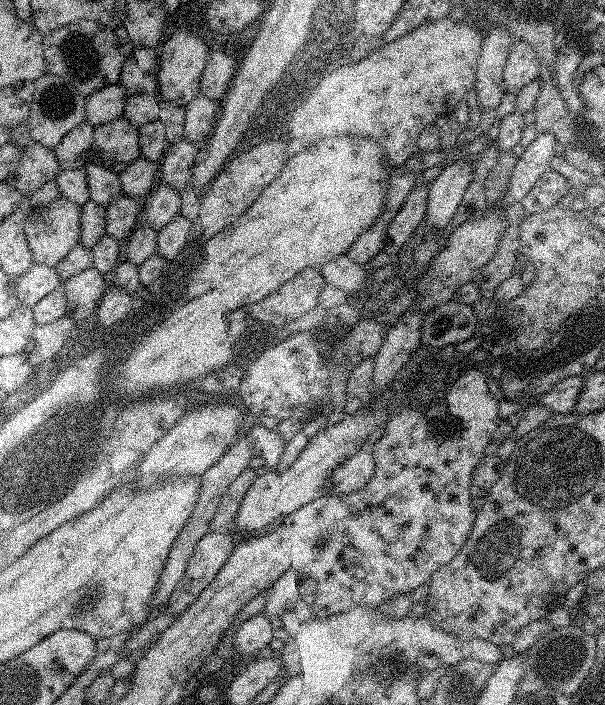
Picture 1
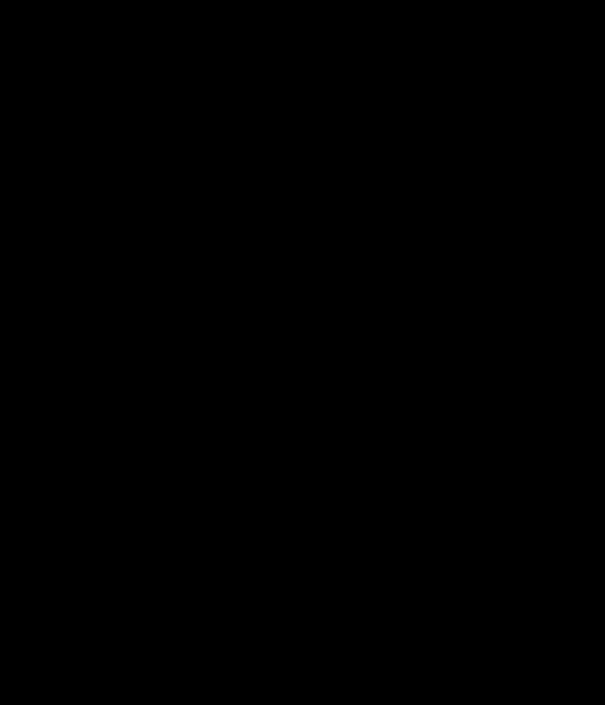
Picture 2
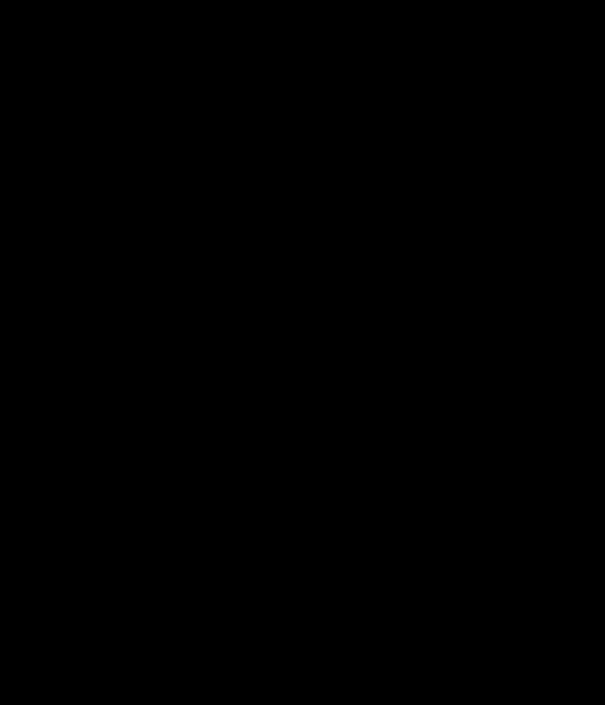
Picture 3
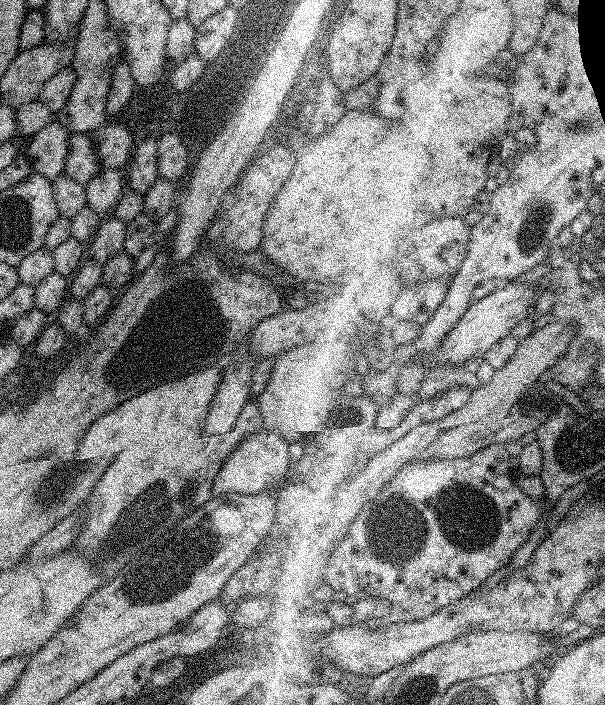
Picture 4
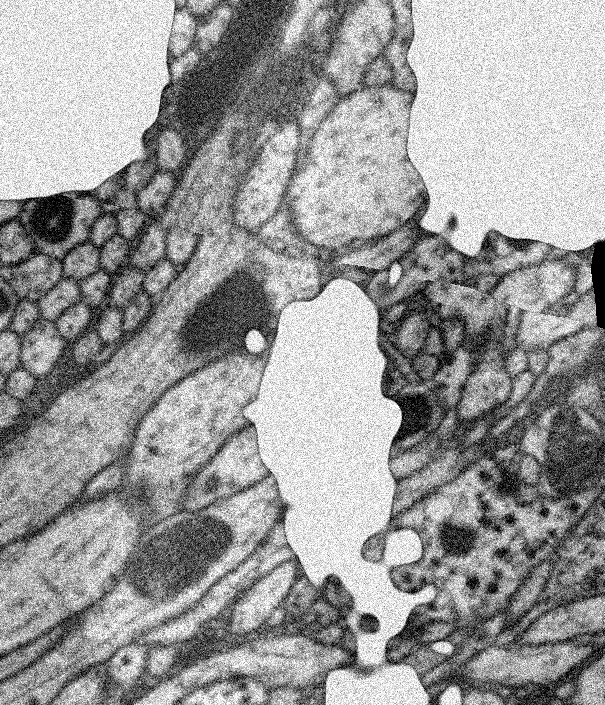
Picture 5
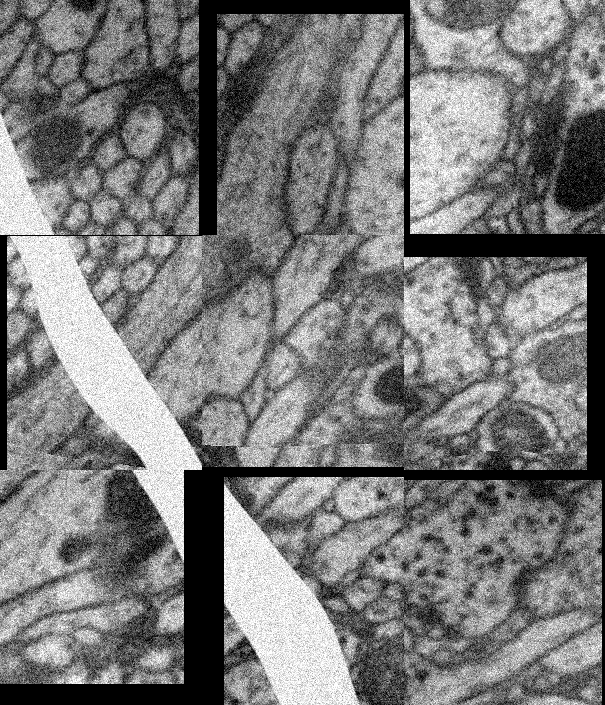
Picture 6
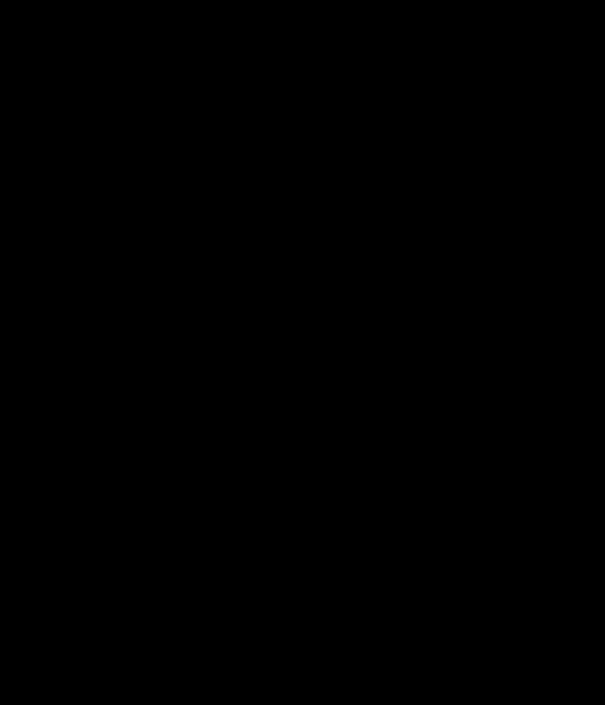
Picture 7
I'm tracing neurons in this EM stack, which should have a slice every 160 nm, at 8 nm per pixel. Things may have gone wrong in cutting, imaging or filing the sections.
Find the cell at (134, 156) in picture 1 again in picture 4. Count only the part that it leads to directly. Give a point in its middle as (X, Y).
(83, 165)

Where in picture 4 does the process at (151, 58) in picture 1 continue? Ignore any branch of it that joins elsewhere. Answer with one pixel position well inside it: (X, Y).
(98, 50)

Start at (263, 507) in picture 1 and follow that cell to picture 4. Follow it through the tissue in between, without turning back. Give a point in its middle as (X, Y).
(255, 467)

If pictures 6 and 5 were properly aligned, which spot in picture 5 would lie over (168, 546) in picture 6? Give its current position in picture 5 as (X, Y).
(220, 556)

